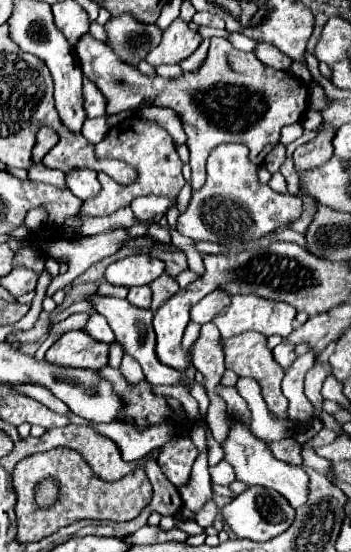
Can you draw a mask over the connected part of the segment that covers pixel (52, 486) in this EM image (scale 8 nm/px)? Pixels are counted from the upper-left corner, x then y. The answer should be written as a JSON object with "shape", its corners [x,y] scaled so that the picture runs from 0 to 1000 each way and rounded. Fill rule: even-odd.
{"shape":[[[134,864],[100,882],[100,915],[105,918],[145,918],[162,908],[168,897],[168,875],[151,864]]]}

